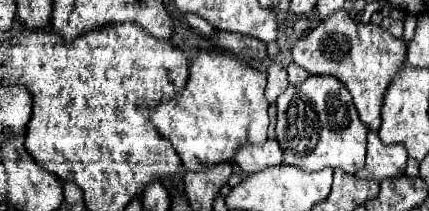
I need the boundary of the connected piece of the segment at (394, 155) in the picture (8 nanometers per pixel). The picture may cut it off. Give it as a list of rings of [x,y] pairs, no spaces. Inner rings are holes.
[[[369,132],[367,138],[367,164],[359,172],[355,172],[357,178],[365,180],[385,180],[385,178],[397,178],[405,174],[407,166],[407,150],[401,144],[385,146],[377,134]]]

